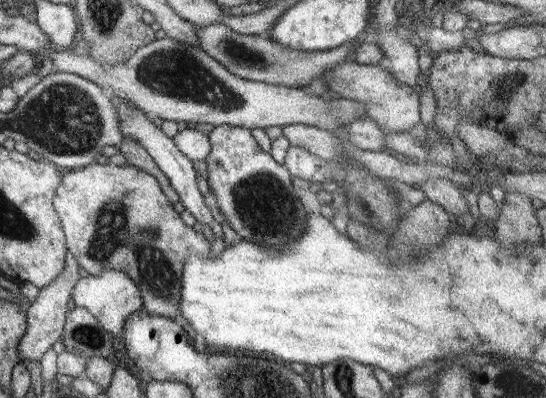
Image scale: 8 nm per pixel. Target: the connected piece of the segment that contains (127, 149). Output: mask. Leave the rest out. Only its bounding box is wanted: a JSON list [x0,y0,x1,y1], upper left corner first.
[116,136,179,204]

